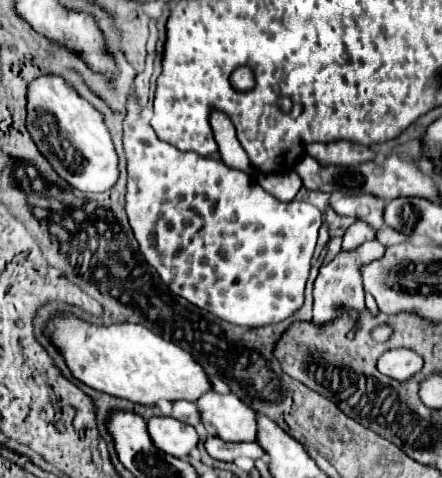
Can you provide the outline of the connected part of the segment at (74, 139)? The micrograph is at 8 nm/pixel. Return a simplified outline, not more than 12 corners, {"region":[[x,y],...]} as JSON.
{"region":[[63,77],[27,87],[25,127],[55,173],[89,193],[119,179],[99,113]]}

